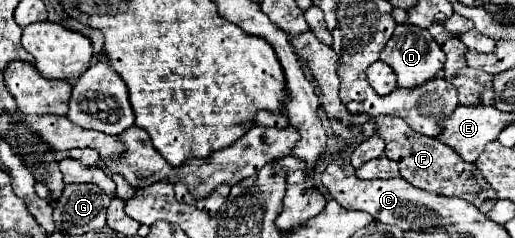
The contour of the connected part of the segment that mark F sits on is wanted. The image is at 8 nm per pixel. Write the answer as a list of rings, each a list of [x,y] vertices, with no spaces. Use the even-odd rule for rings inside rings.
[[[376,116],[374,122],[376,122],[376,136],[382,136],[386,142],[384,154],[390,160],[398,160],[400,176],[404,180],[408,180],[412,186],[440,194],[440,196],[464,198],[464,200],[472,202],[482,214],[488,214],[494,208],[494,204],[498,200],[496,192],[482,178],[482,174],[478,174],[476,164],[464,162],[450,146],[444,146],[436,138],[428,138],[428,136],[422,136],[422,134],[410,130],[410,126],[406,126],[406,122],[402,118]]]

